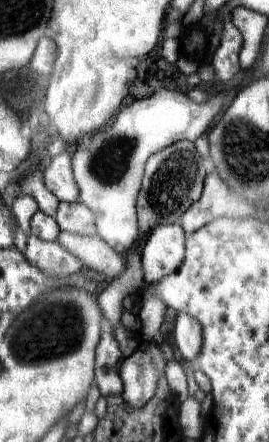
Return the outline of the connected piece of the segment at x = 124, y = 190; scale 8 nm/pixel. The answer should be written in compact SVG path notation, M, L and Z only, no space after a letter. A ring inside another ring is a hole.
M158 90L152 96L131 102L116 114L114 122L69 149L79 190L77 202L90 210L98 236L118 254L126 256L134 245L139 244L136 205L150 155L179 140L194 143L210 128L210 122L222 108L222 100L223 96L216 96L196 104L176 90Z

